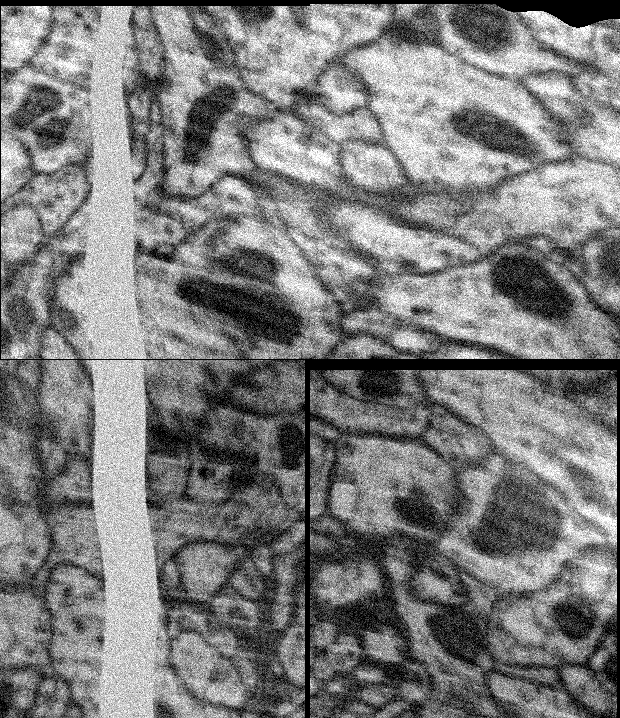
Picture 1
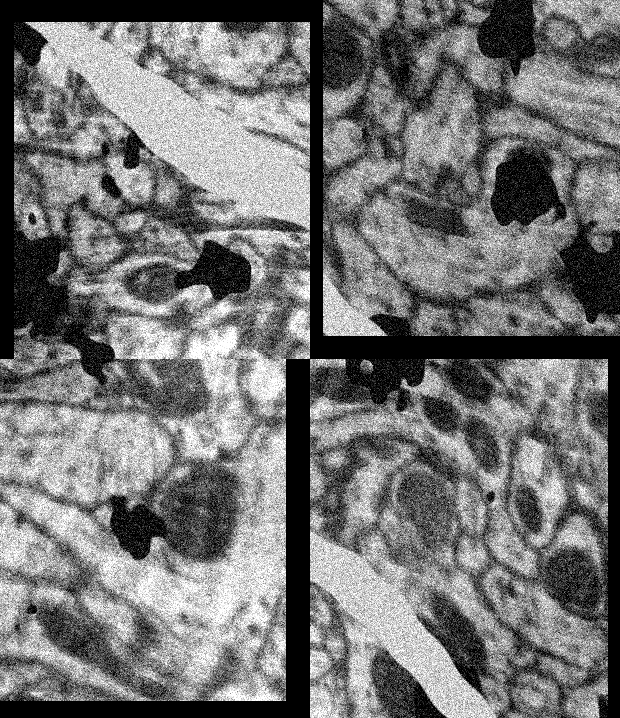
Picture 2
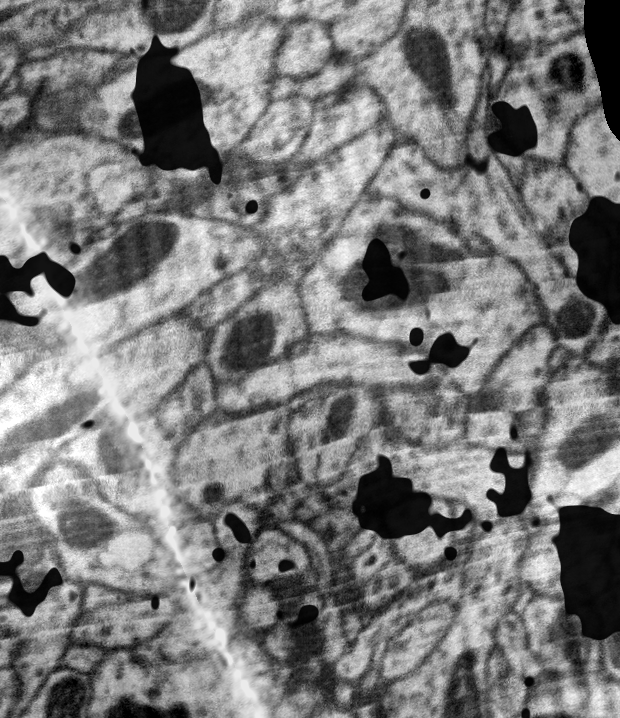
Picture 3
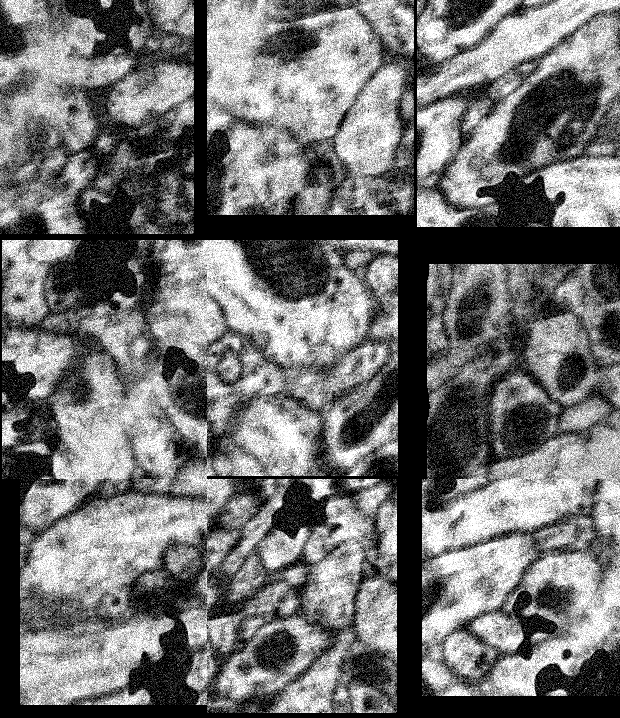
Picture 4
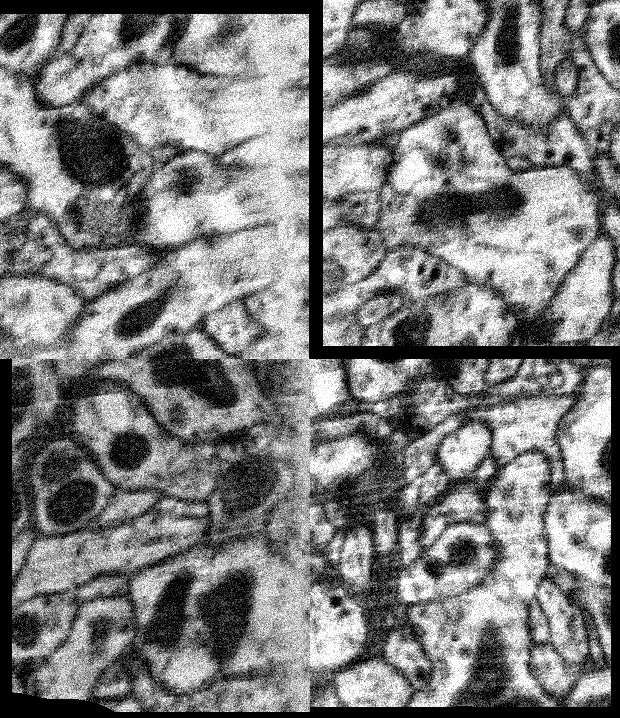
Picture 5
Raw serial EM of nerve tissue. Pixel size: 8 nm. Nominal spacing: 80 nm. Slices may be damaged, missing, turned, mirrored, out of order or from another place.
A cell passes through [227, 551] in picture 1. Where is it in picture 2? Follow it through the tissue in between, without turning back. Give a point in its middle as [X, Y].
[136, 183]

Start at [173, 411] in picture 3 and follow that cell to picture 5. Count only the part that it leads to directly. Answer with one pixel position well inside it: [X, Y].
[229, 328]

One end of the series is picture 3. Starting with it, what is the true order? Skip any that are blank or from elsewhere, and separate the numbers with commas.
3, 1, 5, 4, 2

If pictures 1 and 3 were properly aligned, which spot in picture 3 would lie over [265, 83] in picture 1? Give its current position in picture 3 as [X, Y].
[386, 37]

